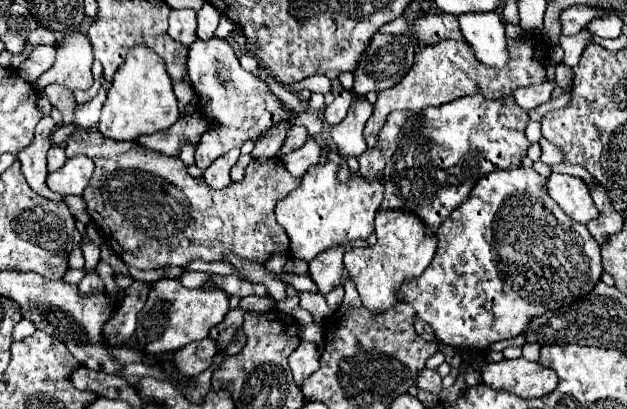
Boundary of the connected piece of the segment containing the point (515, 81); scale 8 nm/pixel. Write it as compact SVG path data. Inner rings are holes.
M525 35L521 37L521 41L509 39L509 55L513 57L513 63L509 63L505 69L489 69L483 63L479 63L473 55L473 49L467 43L443 41L443 43L421 47L415 55L415 65L411 67L411 71L395 87L377 93L373 115L365 125L367 145L375 147L379 139L379 131L391 111L423 111L427 107L439 107L453 99L465 95L477 95L477 93L487 99L503 99L513 95L513 91L519 87L541 83L545 79L545 67L533 61L533 51L539 45L541 39L535 35Z

